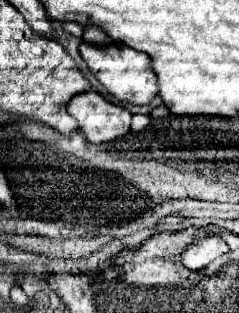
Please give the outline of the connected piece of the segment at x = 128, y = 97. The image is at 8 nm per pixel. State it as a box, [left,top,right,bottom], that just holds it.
[79,43,157,105]

